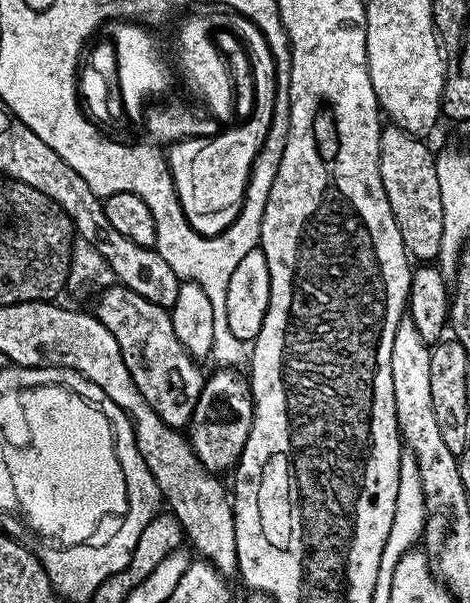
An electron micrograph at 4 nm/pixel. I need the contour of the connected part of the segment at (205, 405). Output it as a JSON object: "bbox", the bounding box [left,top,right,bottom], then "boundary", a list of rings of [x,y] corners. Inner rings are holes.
{"bbox":[187,368,253,472],"boundary":[[[217,368],[206,377],[195,406],[187,437],[195,456],[210,472],[232,471],[241,459],[253,423],[253,394],[244,373],[233,368]]]}

